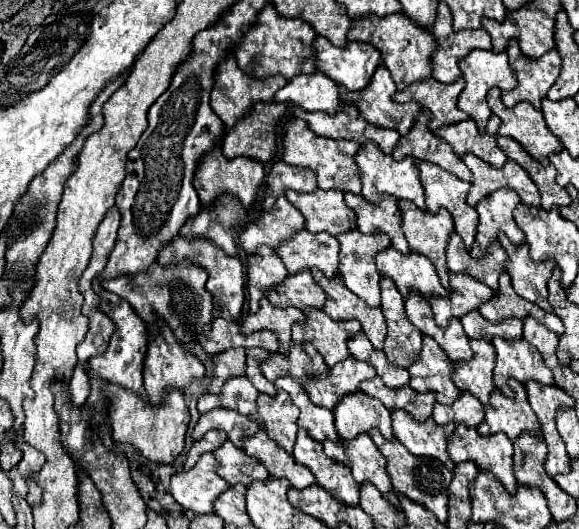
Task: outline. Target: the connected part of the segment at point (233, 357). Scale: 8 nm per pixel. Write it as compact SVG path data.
M228 349L214 357L214 381L208 389L214 389L214 393L222 391L222 385L226 379L232 377L244 377L246 375L246 349Z

